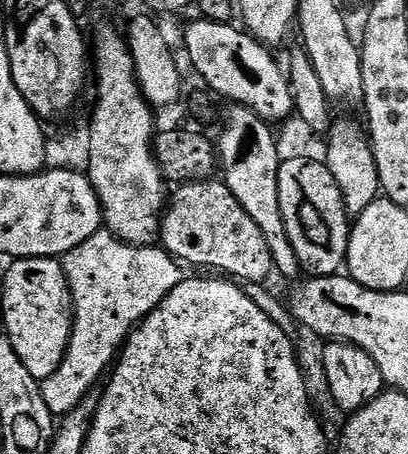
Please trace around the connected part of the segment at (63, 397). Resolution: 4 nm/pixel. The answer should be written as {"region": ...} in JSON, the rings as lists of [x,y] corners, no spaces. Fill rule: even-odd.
{"region":[[[104,227],[91,235],[87,243],[79,243],[75,251],[67,251],[60,262],[73,296],[73,330],[69,346],[63,355],[63,363],[57,368],[55,375],[41,382],[43,399],[47,399],[47,407],[57,419],[64,418],[88,393],[94,392],[93,384],[101,376],[106,376],[135,326],[144,321],[145,316],[156,309],[159,302],[183,279],[182,266],[164,248],[156,244],[129,245]]]}

